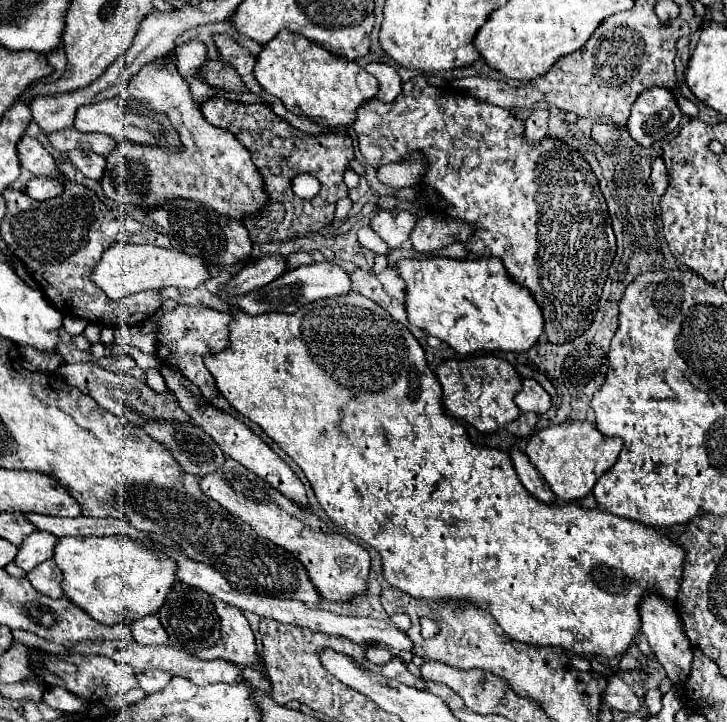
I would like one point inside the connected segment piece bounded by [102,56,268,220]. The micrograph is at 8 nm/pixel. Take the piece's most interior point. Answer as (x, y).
(212, 168)

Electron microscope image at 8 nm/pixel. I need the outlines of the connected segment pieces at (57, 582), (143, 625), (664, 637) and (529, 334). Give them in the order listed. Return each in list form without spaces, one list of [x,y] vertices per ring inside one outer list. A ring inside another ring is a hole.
[[[50,558],[48,562],[42,562],[28,574],[28,580],[34,582],[36,590],[50,594],[52,598],[62,596],[62,570],[56,566],[56,562]]]
[[[154,614],[130,622],[130,630],[132,630],[132,636],[138,644],[164,644],[164,642],[168,642],[164,628],[160,626],[160,620]]]
[[[648,594],[648,596],[644,596],[644,600],[640,604],[640,616],[642,616],[642,632],[646,634],[658,662],[664,666],[668,678],[674,684],[686,682],[688,676],[690,676],[694,650],[692,650],[692,644],[688,642],[688,638],[686,638],[686,634],[682,630],[682,622],[680,622],[680,616],[676,614],[674,604],[660,598],[658,594]]]
[[[496,256],[478,260],[400,260],[398,274],[406,282],[406,312],[410,322],[440,338],[458,354],[478,350],[526,352],[544,332],[544,316],[532,292],[514,282]],[[444,316],[450,316],[450,324],[446,324]]]

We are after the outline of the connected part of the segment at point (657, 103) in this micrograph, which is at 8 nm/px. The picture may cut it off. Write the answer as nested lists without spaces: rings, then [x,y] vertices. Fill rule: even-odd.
[[[652,86],[634,102],[628,130],[640,146],[650,146],[670,134],[678,122],[680,108],[674,92],[664,86]]]

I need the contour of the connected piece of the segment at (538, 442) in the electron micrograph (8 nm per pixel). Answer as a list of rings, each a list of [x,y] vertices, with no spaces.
[[[566,420],[562,424],[534,432],[528,440],[526,454],[544,476],[550,490],[562,502],[572,502],[584,498],[592,490],[596,480],[606,470],[610,470],[610,466],[618,460],[622,444],[622,438],[610,438],[600,434],[588,420]]]

